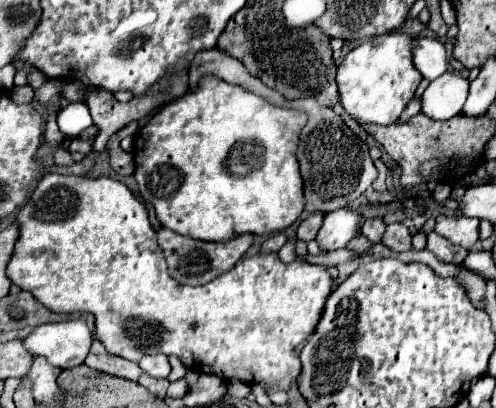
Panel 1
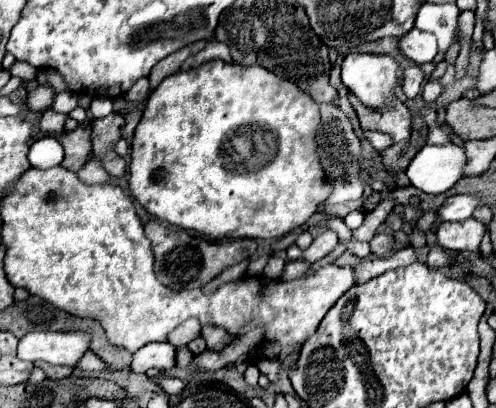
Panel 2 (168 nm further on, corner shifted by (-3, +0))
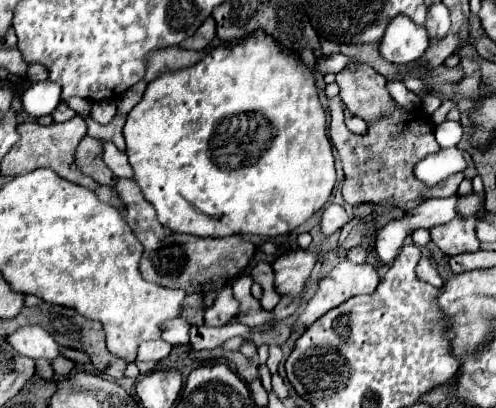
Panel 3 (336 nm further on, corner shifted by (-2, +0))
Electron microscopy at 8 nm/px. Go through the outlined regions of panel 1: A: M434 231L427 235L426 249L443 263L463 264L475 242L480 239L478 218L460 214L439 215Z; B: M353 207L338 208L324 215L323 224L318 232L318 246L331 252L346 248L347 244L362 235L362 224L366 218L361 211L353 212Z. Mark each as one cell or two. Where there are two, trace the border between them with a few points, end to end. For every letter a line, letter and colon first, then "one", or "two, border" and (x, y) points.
A: two, border (433, 231), (446, 237), (456, 245), (465, 247), (469, 251)
B: one

